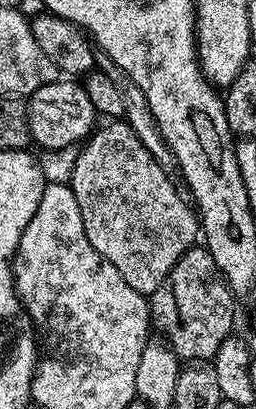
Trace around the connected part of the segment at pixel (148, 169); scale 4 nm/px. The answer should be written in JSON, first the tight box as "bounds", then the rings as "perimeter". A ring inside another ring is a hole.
{"bounds":[68,118,199,298],"perimeter":[[[113,118],[102,124],[105,125],[102,128],[100,125],[80,145],[68,186],[75,194],[75,202],[79,202],[79,214],[83,214],[83,230],[87,230],[87,242],[95,246],[102,260],[111,262],[111,266],[123,274],[123,282],[127,282],[131,290],[149,298],[165,281],[167,274],[171,274],[175,262],[179,262],[188,248],[194,247],[196,240],[193,239],[199,236],[199,217],[190,201],[177,193],[173,185],[174,177],[165,172],[163,166],[155,162],[155,158],[151,158],[147,146],[135,138],[135,130],[131,130],[124,119]]]}

